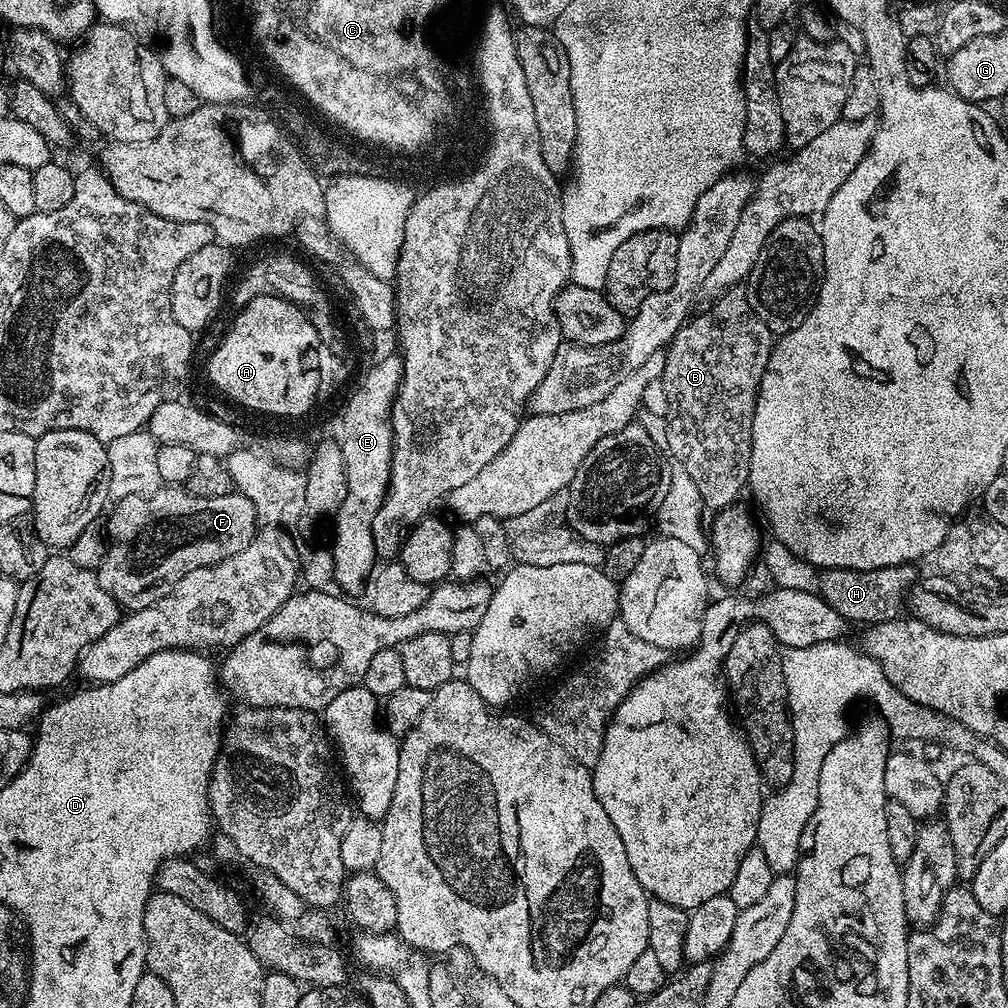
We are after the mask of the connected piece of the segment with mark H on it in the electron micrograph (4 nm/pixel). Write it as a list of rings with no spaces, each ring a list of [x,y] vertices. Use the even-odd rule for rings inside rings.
[[[912,564],[886,566],[874,570],[850,570],[849,568],[825,568],[819,573],[819,596],[833,607],[847,622],[867,626],[895,620],[905,607],[913,584],[917,583]]]

